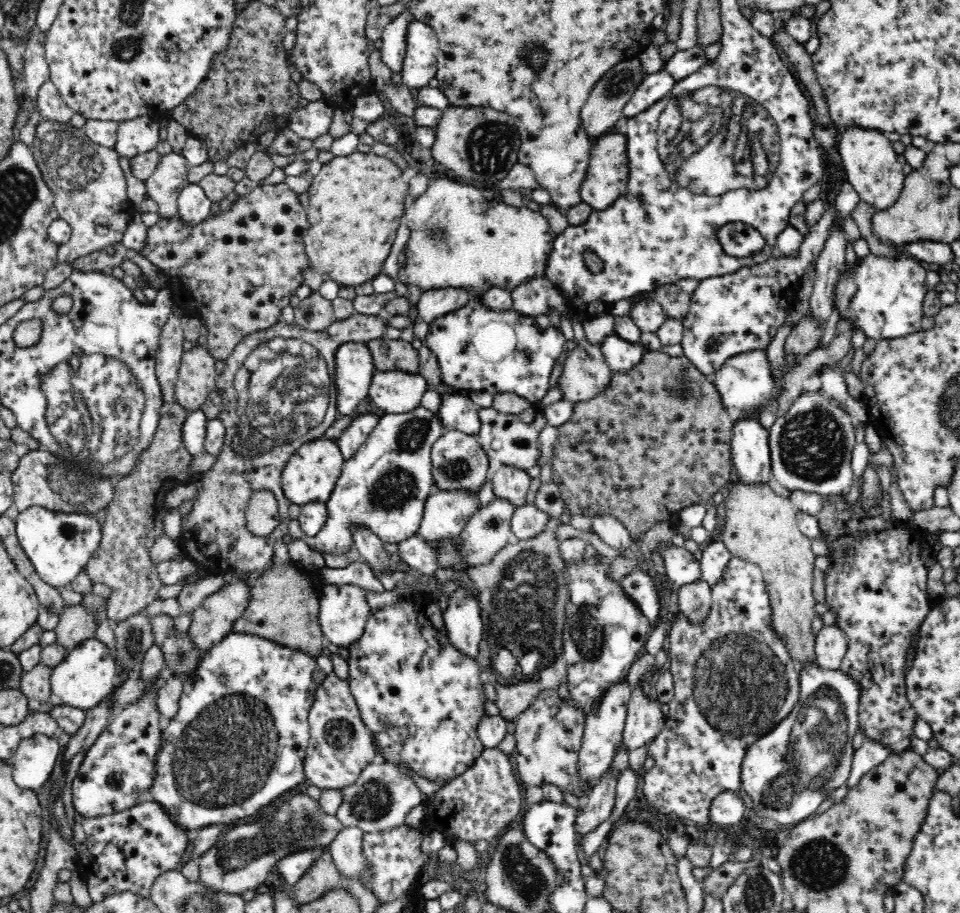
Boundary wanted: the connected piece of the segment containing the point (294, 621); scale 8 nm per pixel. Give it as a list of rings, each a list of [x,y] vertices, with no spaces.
[[[290,559],[282,564],[272,562],[256,579],[256,583],[250,586],[250,602],[243,615],[232,625],[231,632],[252,633],[288,648],[300,649],[314,657],[320,656],[322,648],[326,646],[319,624],[319,592],[324,583],[300,580],[304,574],[308,574],[307,569]]]

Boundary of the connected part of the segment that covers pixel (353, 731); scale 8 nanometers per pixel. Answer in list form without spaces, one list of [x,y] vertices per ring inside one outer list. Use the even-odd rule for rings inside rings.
[[[336,674],[327,675],[322,683],[317,685],[308,722],[309,744],[303,769],[307,782],[320,790],[338,790],[354,784],[360,772],[377,759],[371,731],[362,720],[349,683]]]

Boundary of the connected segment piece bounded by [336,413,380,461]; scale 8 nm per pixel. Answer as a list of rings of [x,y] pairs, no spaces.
[[[365,413],[354,419],[350,426],[344,430],[340,439],[336,441],[344,456],[344,461],[352,459],[352,456],[359,450],[358,448],[364,444],[368,436],[374,431],[379,420],[380,417],[372,413]]]

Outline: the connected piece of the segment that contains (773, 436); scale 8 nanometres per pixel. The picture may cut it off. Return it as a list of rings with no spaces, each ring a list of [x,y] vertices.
[[[821,389],[803,391],[798,400],[770,426],[772,476],[786,490],[802,490],[822,496],[842,494],[855,479],[851,466],[856,444],[852,418],[840,404]]]

